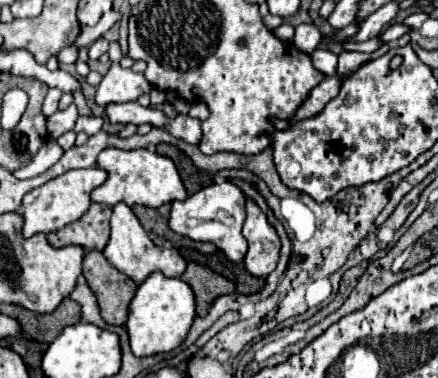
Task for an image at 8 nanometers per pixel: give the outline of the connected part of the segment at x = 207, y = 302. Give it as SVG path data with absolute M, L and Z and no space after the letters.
M195 262L187 264L187 270L181 276L181 280L187 282L193 288L193 292L195 292L197 316L205 316L209 312L211 304L219 296L235 292L235 284L233 282L229 282L227 278L219 276L217 272L205 268L201 264L195 264Z

